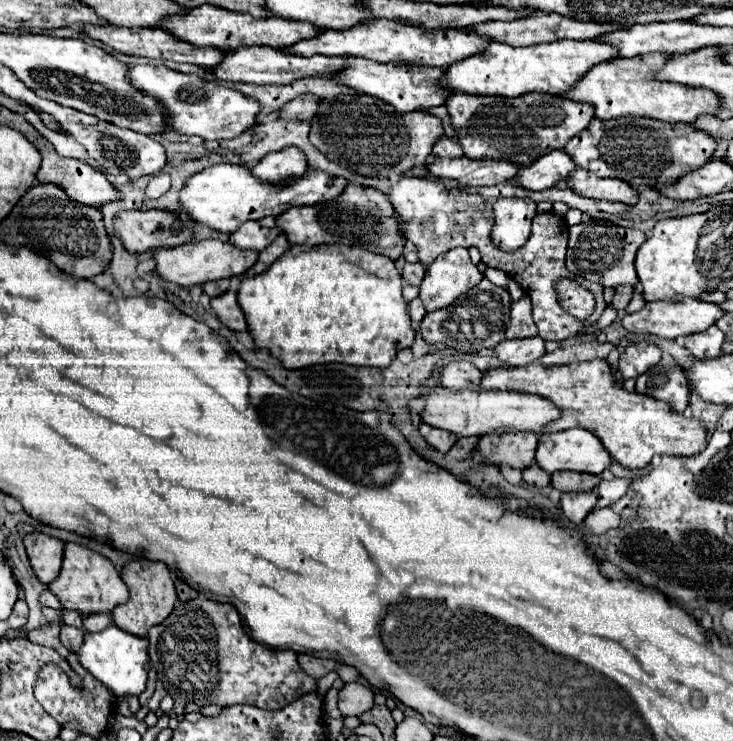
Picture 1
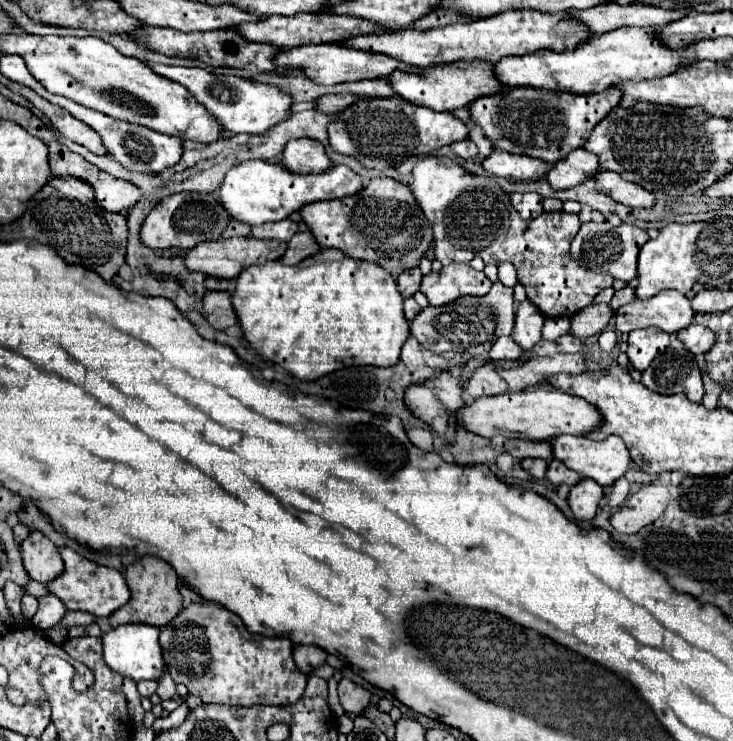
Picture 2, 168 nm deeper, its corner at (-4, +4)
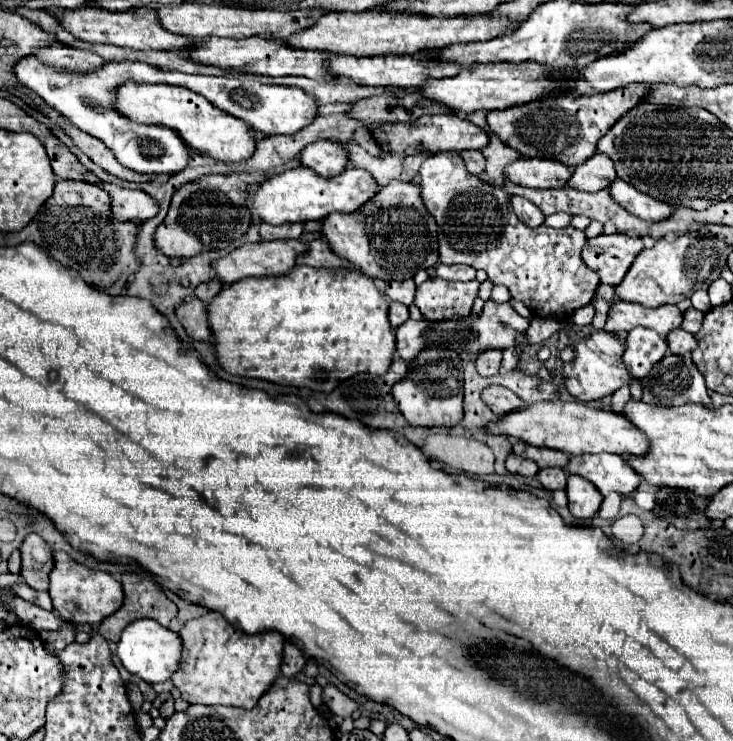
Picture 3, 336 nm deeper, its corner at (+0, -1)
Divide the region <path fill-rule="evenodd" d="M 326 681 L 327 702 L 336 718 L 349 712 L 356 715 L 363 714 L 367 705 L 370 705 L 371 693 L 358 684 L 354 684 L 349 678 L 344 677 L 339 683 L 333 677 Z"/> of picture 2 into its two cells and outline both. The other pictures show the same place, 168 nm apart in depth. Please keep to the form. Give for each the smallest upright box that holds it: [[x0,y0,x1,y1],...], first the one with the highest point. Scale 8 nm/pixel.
[[327,678,345,717],[338,677,371,715]]

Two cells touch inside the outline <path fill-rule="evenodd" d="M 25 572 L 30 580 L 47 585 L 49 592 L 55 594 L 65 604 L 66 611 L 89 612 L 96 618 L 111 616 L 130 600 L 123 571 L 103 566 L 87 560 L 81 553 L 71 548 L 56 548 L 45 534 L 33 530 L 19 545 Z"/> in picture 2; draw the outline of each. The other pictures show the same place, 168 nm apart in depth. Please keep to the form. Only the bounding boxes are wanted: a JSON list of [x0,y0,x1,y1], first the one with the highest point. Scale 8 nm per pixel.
[[19,530,63,585],[46,548,130,619]]

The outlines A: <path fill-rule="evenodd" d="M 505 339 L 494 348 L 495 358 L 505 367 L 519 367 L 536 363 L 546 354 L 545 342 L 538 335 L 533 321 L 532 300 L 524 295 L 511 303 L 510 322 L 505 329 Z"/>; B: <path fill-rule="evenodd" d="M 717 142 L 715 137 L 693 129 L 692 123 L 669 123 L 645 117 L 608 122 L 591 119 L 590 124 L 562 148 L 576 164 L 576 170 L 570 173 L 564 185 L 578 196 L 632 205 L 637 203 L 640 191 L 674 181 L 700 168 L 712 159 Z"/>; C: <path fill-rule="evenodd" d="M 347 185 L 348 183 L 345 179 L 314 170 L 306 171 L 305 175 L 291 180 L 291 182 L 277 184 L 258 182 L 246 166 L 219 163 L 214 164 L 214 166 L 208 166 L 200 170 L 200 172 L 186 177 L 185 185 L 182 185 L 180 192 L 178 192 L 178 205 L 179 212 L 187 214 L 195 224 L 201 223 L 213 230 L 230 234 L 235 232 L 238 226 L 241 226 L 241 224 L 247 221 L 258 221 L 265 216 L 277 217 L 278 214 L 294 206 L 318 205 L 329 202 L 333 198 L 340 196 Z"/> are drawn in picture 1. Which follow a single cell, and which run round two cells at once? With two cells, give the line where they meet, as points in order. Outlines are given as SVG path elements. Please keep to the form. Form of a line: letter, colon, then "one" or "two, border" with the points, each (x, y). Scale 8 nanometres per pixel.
A: two, border (537, 335), (521, 337), (505, 339)
B: two, border (576, 168), (582, 168), (600, 177), (623, 179), (638, 192)
C: one

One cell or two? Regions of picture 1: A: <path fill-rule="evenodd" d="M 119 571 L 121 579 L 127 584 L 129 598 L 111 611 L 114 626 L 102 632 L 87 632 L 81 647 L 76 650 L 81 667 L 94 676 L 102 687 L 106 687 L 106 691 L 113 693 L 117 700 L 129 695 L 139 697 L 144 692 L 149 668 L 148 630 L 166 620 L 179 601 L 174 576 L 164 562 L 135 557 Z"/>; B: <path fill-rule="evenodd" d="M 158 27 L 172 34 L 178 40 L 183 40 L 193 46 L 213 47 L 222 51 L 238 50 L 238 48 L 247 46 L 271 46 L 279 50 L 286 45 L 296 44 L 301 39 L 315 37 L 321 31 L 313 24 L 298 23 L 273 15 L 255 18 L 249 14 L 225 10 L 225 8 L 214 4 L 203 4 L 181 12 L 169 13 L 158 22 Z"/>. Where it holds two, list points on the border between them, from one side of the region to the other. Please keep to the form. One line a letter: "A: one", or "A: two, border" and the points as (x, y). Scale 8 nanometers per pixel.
A: two, border (114, 625), (117, 625), (124, 631), (145, 637)
B: one

